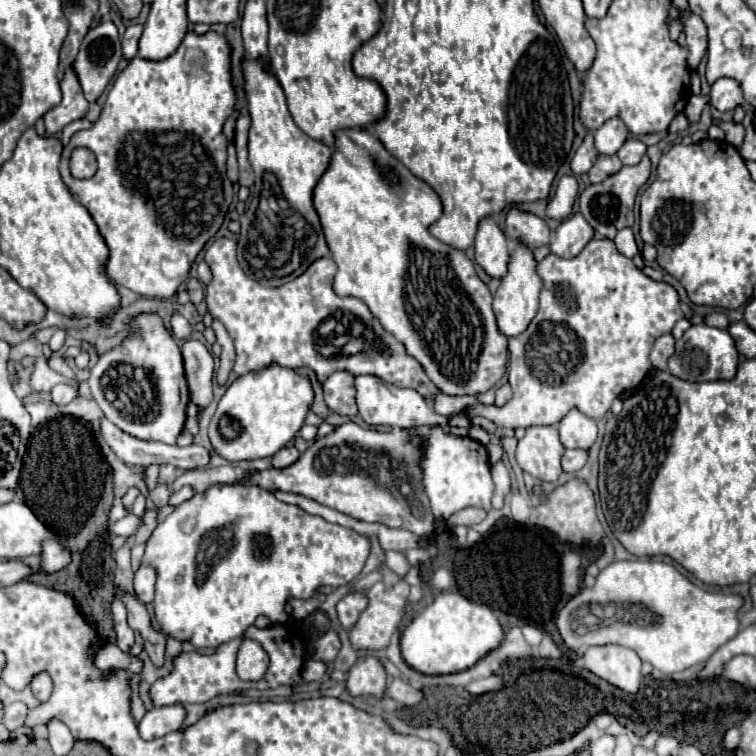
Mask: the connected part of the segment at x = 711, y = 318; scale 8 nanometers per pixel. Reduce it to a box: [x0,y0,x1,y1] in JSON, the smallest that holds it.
[703,311,729,329]

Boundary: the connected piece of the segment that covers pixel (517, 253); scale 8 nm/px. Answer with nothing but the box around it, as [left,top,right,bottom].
[493,241,543,337]

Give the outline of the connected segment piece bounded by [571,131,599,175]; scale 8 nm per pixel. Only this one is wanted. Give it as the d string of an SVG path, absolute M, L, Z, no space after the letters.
M587 131L585 141L581 143L581 147L577 149L577 153L575 153L573 161L571 161L571 169L573 169L573 173L575 173L575 175L587 173L587 171L591 169L591 165L595 163L597 155L599 155L599 153L597 153L597 149L595 149L595 145L593 145L593 133Z

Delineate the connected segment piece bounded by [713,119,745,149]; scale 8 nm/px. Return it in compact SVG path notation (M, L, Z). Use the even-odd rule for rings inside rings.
M713 119L713 123L719 125L719 127L725 131L727 141L729 141L731 145L735 145L737 149L741 147L741 143L743 143L743 135L745 135L743 125L735 125L733 121L721 121L721 119Z

